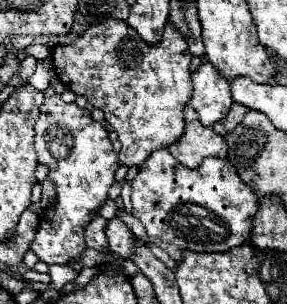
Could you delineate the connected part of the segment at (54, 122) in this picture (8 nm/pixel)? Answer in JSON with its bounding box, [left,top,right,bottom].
[30,95,120,271]

